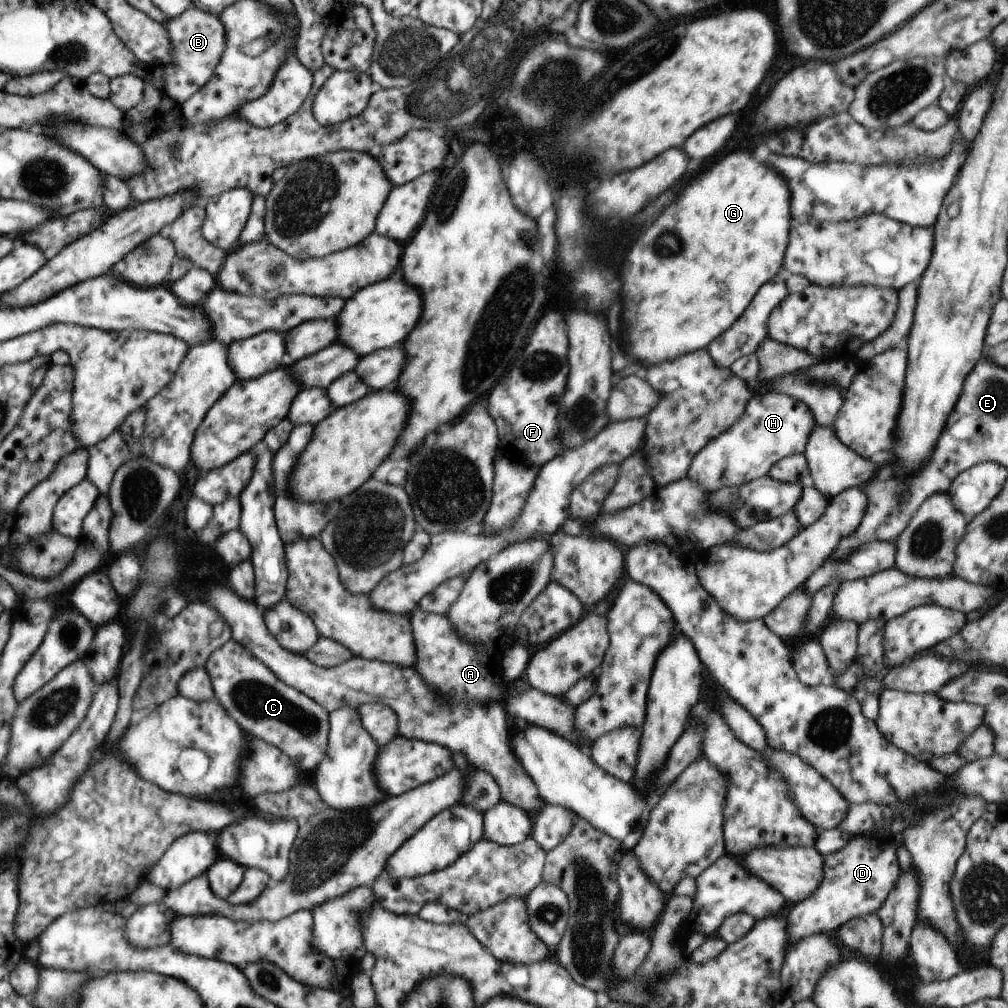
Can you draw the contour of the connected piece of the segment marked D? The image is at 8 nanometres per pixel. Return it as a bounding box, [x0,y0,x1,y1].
[785,831,903,948]

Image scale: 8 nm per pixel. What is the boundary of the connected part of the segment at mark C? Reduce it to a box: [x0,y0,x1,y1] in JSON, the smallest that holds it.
[206,641,328,770]

